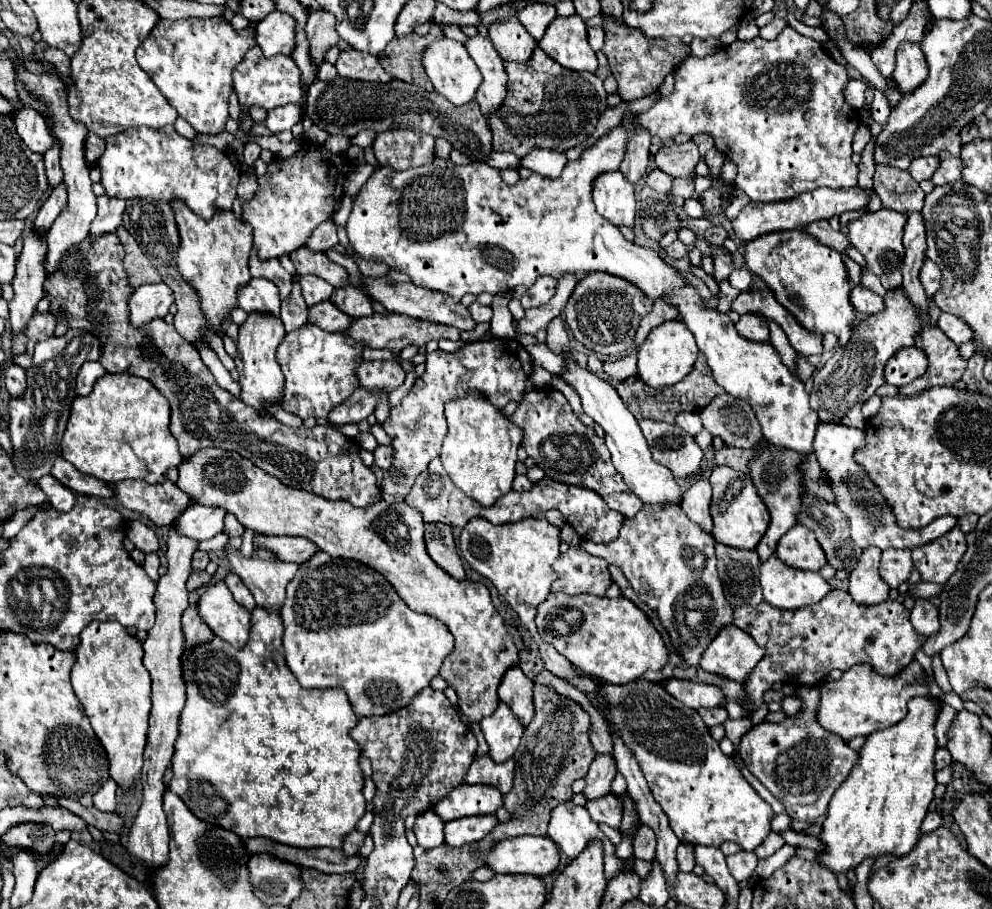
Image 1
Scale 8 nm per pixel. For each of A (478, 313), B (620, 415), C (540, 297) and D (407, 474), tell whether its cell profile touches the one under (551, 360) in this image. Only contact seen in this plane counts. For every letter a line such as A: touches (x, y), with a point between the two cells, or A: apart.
A: apart
B: touches (565, 367)
C: apart
D: touches (530, 355)

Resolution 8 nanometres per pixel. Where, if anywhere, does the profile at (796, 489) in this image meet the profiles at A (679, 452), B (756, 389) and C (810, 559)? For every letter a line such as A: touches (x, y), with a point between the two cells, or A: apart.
A: apart
B: touches (784, 447)
C: touches (782, 536)

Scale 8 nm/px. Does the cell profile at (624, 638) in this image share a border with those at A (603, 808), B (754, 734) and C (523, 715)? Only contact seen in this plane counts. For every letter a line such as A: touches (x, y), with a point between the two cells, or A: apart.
A: apart
B: apart
C: apart

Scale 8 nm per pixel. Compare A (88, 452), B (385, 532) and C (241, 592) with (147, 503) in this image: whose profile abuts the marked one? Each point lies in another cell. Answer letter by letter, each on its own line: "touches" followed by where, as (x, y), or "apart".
A: touches (139, 479)
B: touches (183, 491)
C: apart

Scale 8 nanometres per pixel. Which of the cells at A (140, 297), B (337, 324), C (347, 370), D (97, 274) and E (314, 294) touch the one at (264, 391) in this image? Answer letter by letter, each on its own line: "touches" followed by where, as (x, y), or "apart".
A: apart
B: apart
C: touches (280, 368)
D: touches (252, 406)
E: apart

